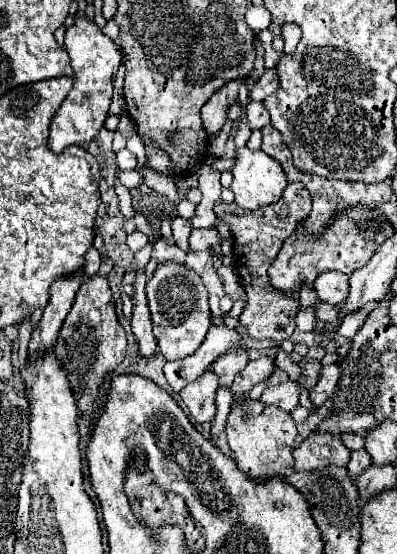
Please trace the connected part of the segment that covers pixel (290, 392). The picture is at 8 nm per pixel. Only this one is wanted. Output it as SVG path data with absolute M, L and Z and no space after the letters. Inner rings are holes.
M284 382L280 386L270 386L270 388L264 390L260 402L266 404L266 406L276 404L276 408L280 408L284 412L290 412L298 404L298 386L294 382Z

